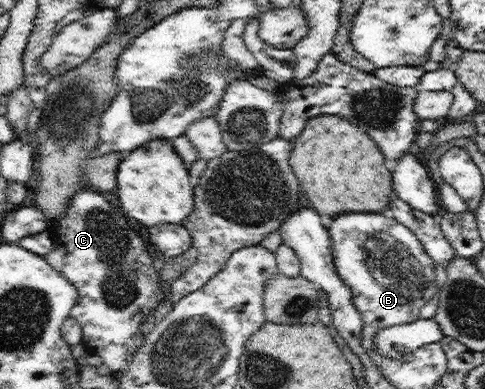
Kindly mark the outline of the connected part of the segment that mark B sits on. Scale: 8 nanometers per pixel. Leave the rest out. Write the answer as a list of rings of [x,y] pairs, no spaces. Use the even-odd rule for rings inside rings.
[[[342,214],[332,220],[328,230],[334,264],[340,278],[351,288],[352,304],[362,316],[362,348],[375,357],[374,337],[378,331],[420,319],[422,306],[439,288],[435,262],[409,228],[382,214]]]

